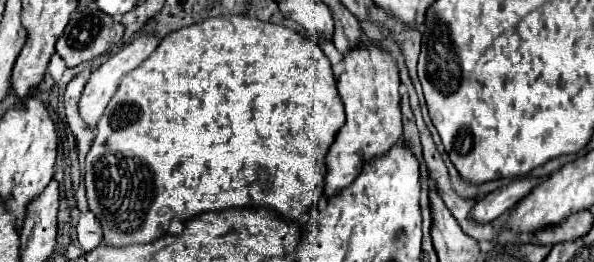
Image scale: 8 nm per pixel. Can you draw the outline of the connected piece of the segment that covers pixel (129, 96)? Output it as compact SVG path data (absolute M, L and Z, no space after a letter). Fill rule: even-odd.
M218 16L208 18L200 24L192 24L186 28L180 28L176 32L170 32L158 48L148 56L142 66L126 74L120 82L120 88L112 96L110 104L106 106L104 116L98 122L98 132L94 138L94 144L86 156L86 198L90 212L98 218L102 232L104 232L104 244L108 246L130 246L130 244L146 244L154 242L160 236L167 233L170 220L178 216L182 222L204 214L204 212L222 212L230 208L268 208L276 212L282 220L296 222L300 220L310 206L316 206L318 198L324 190L324 174L326 174L326 154L338 134L338 130L344 126L344 106L340 100L340 94L336 90L336 80L330 68L330 60L324 56L324 52L306 36L300 36L298 32L262 22L258 18L248 16ZM268 168L268 190L264 192L258 182L258 170Z

